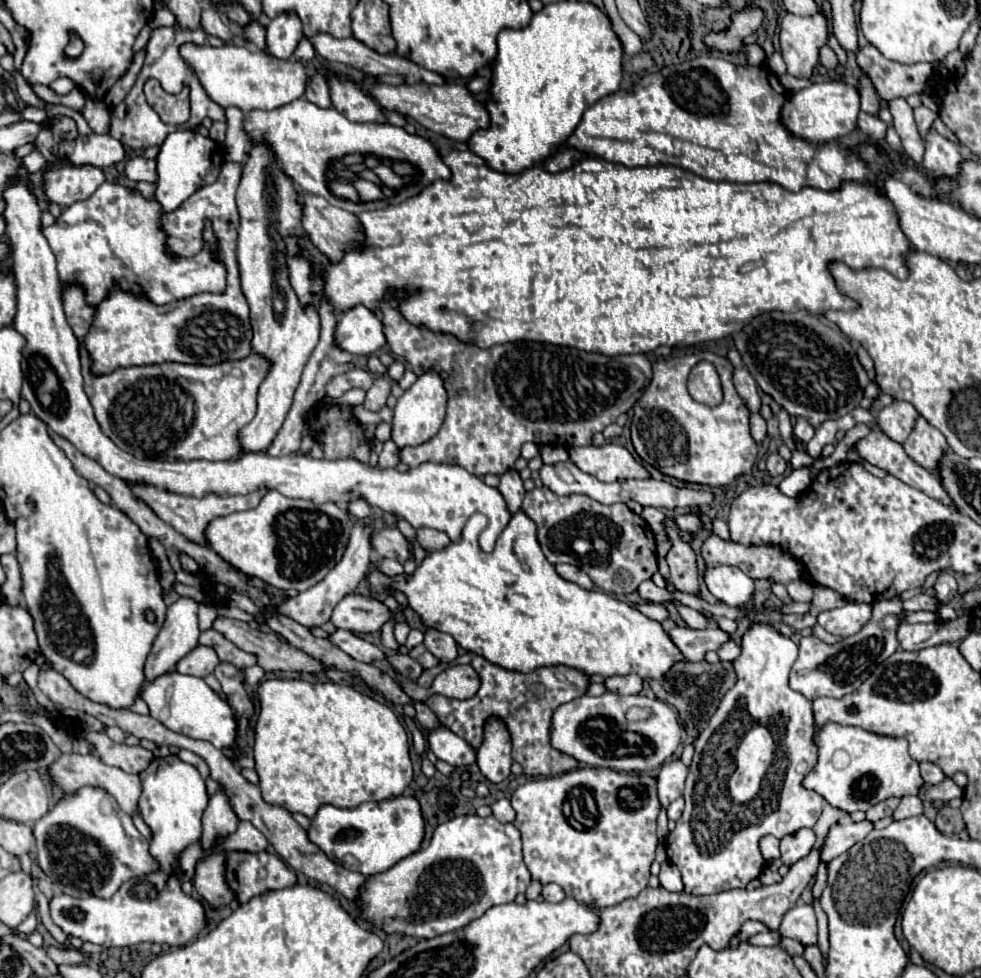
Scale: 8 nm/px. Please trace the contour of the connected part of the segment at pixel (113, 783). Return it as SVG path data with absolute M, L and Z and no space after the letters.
M62 754L52 766L50 766L50 776L54 778L54 782L66 792L66 794L74 794L78 792L82 786L96 786L96 788L102 788L106 790L108 794L112 794L118 802L118 806L130 814L130 816L136 816L138 814L138 798L140 798L140 792L142 792L142 786L140 786L140 778L138 774L128 774L120 768L114 768L114 766L108 766L104 764L98 756L94 754Z

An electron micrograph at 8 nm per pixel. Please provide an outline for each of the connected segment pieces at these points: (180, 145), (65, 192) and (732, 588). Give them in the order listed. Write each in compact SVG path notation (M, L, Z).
M178 130L168 134L156 156L158 178L154 200L160 202L164 212L174 212L186 198L190 198L190 194L200 190L202 186L208 186L210 182L216 182L222 162L222 148L212 138L202 136L196 130Z
M60 164L44 172L46 194L54 204L62 208L68 208L76 200L88 198L102 182L104 174L94 166Z
M734 566L708 568L704 582L708 590L728 606L744 606L754 596L754 580Z

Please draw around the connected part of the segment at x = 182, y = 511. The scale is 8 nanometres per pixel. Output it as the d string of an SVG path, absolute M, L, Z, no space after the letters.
M130 484L130 488L134 490L134 494L144 500L158 518L162 518L166 524L170 524L176 532L180 532L184 538L188 538L190 542L194 544L200 544L200 546L208 546L206 542L206 526L218 518L218 516L226 516L226 514L232 514L232 512L238 512L238 510L250 510L250 508L256 508L260 498L266 494L266 490L258 490L258 492L252 492L252 494L246 494L246 496L230 496L230 498L218 498L214 494L210 496L204 496L204 498L192 498L192 496L182 496L182 494L172 494L172 492L166 492L166 490L158 490L154 486L146 486L146 484Z

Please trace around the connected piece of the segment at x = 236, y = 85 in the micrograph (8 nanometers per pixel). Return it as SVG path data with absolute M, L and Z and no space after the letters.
M188 42L180 46L180 56L198 76L202 88L216 104L220 104L222 108L236 106L242 112L274 110L284 104L290 104L292 100L304 96L306 80L318 72L314 66L304 66L302 62L280 60L266 52L250 52L244 46L232 44L214 48L208 44L200 46Z

